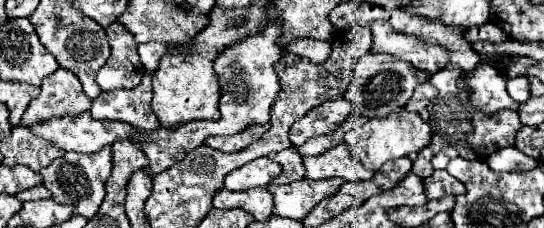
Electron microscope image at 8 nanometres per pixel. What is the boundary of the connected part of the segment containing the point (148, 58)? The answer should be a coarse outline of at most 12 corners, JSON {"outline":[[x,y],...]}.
{"outline":[[158,42],[140,44],[144,68],[154,72],[170,46]]}

